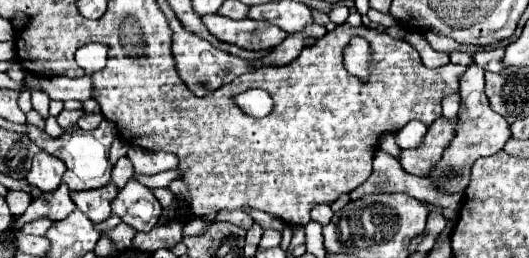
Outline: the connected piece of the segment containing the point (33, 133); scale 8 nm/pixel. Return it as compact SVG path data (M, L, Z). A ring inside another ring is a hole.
M102 121L100 127L92 129L92 131L74 131L74 133L64 133L62 137L50 137L44 129L32 125L32 123L24 123L28 129L28 137L46 153L62 159L66 163L66 173L64 173L64 183L72 189L72 191L86 191L86 189L98 189L110 183L110 173L112 173L112 163L108 161L108 153L110 153L110 145L116 139L116 129L112 121Z

